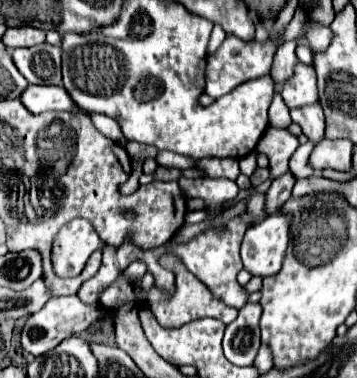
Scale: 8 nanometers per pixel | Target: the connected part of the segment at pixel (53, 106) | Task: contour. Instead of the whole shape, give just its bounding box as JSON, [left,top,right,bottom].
[20,85,78,115]

